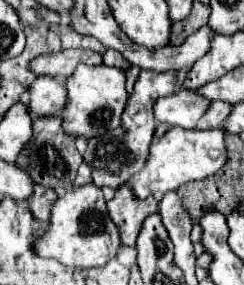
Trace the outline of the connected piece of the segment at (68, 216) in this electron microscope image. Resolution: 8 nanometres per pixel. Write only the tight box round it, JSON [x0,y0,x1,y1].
[35,185,121,269]

